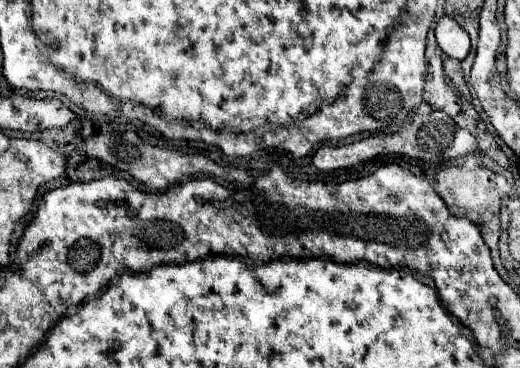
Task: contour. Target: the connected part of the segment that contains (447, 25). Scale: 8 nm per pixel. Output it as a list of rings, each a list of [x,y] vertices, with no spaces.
[[[443,16],[435,28],[435,36],[439,42],[439,48],[455,58],[463,60],[469,54],[469,34],[449,16]]]

